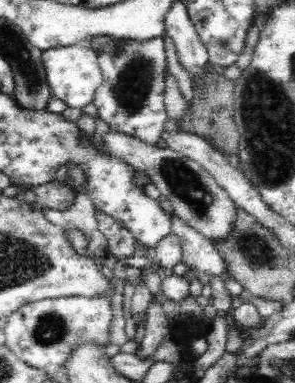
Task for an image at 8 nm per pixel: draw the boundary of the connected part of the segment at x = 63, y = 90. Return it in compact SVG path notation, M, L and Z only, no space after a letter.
M69 44L66 47L47 49L42 52L41 58L52 97L62 99L72 109L82 109L93 101L103 80L96 51L89 49L86 44Z

